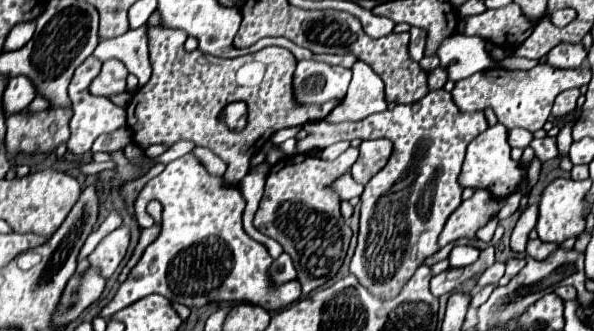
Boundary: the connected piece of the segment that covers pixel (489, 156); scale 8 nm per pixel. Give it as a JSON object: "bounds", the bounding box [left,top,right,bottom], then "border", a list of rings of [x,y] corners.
{"bounds":[461,123,527,199],"border":[[[497,123],[495,127],[489,127],[483,135],[479,135],[475,141],[471,141],[471,145],[467,147],[467,157],[463,163],[463,173],[461,173],[461,185],[463,187],[477,187],[477,189],[489,189],[493,193],[493,197],[501,199],[503,195],[511,195],[517,185],[523,181],[523,177],[527,175],[527,169],[521,169],[521,163],[511,161],[511,147],[507,143],[507,133],[509,129],[501,123]]]}

